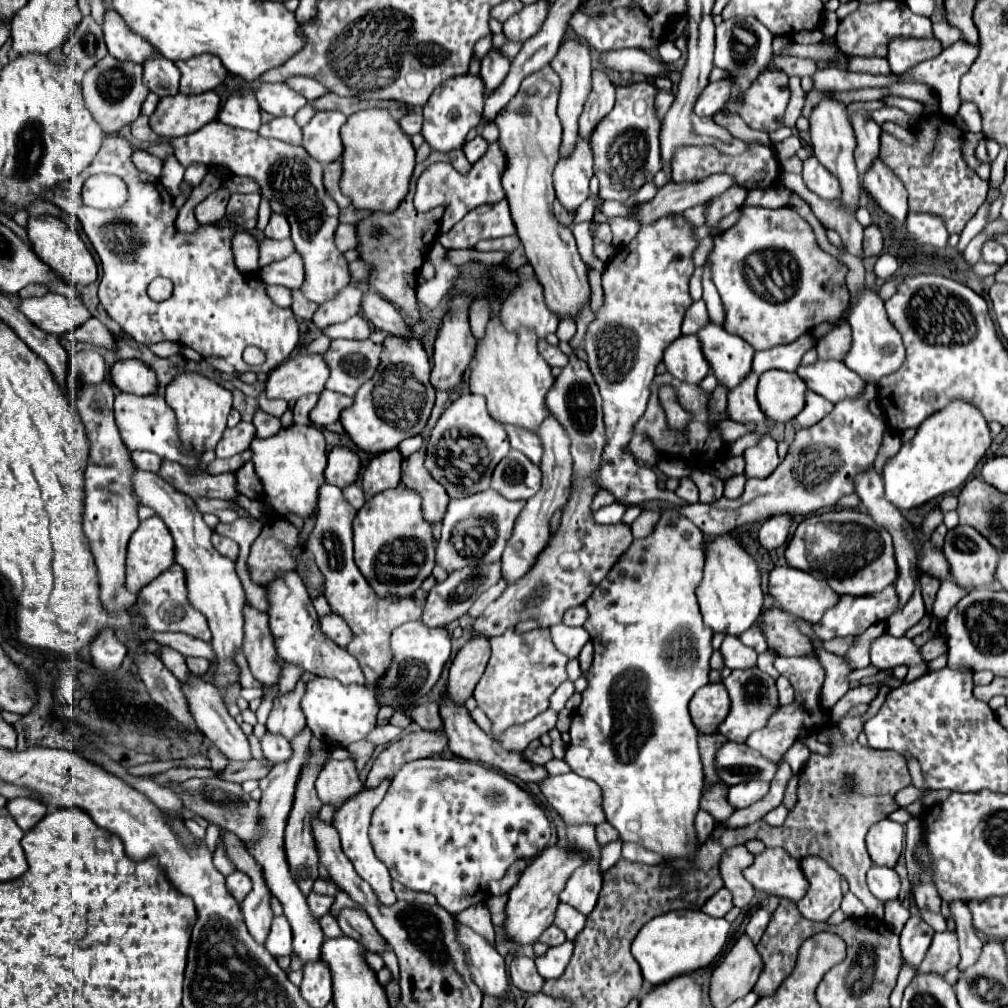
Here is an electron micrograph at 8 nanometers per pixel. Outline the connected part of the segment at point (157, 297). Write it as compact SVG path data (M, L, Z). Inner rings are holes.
M158 277L149 284L147 293L157 302L166 300L173 293L173 283L169 279Z

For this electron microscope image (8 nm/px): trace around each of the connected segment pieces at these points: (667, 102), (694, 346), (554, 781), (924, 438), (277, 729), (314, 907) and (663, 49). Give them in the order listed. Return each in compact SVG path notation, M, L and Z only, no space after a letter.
M659 90L657 94L657 100L655 100L655 106L657 106L657 114L659 118L665 116L665 112L669 110L669 106L673 104L675 96L671 92L665 92L665 90Z
M679 336L667 346L663 362L673 378L687 384L699 384L709 372L709 364L699 348L697 336Z
M575 772L547 776L539 784L547 802L559 812L565 824L601 824L605 814L601 810L599 786Z
M959 400L951 402L941 412L929 416L917 428L917 436L903 442L901 450L885 464L883 482L887 500L899 510L913 510L941 494L955 492L965 484L989 446L989 426L979 410Z
M297 682L295 692L287 694L287 696L279 696L275 700L275 706L269 714L267 720L267 730L285 736L287 740L293 740L297 732L303 732L305 728L305 716L303 710L299 706L301 696L303 696L303 682Z
M311 892L311 894L307 896L307 904L309 904L311 912L313 912L317 918L321 918L325 912L329 912L333 900L335 900L333 896L321 896L321 894L315 894L315 892Z
M663 40L657 50L659 50L659 56L661 56L663 62L675 62L675 60L679 60L679 56L681 56L679 48L677 48L671 40Z

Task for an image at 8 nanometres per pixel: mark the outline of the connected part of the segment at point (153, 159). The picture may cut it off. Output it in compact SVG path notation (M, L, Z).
M137 150L131 154L131 162L141 170L141 172L147 172L151 176L159 176L161 168L163 168L163 162L157 158L157 156L151 156L143 150Z

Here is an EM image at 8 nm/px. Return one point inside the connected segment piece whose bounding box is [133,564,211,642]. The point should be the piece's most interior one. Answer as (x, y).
(163, 605)

